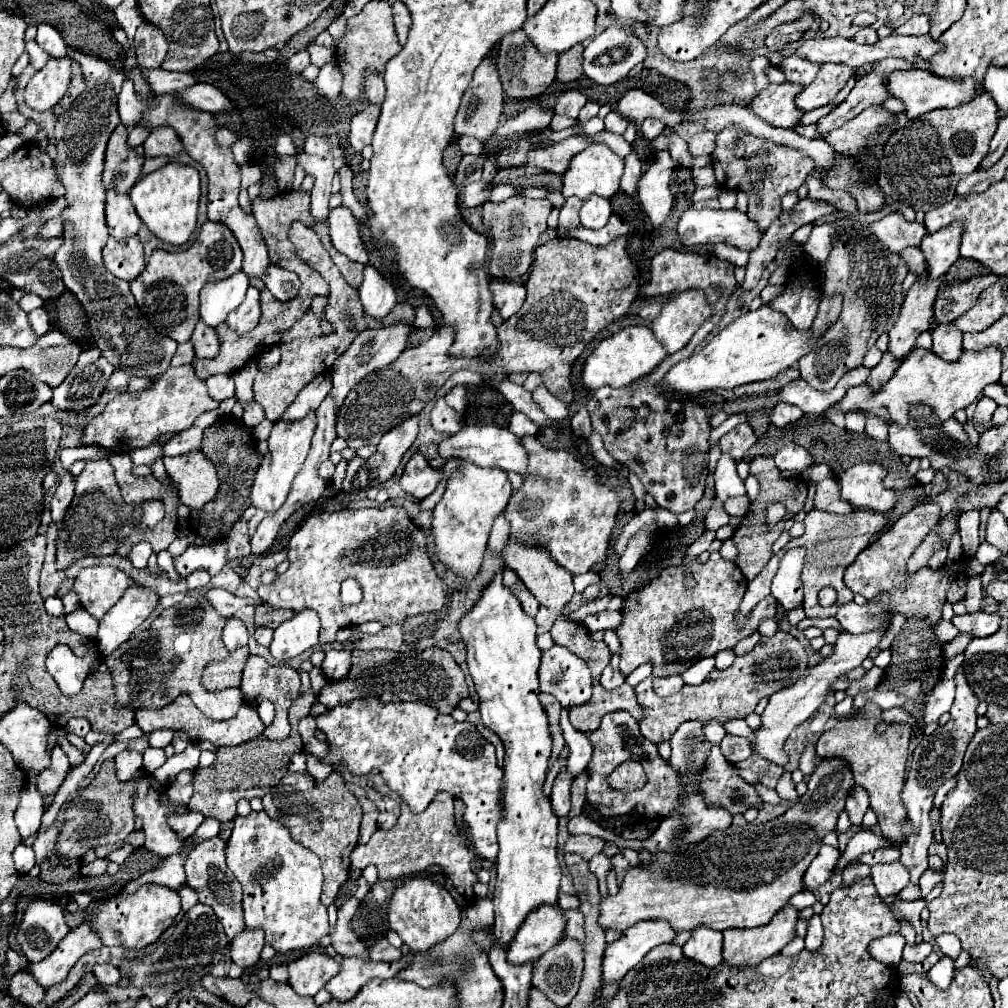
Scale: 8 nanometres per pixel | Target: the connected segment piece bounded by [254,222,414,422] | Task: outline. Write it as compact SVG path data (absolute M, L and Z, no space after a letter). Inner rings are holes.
M296 222L290 228L290 240L294 242L298 256L308 262L314 270L318 270L322 274L322 278L328 282L330 292L326 296L328 304L324 308L324 314L318 316L312 312L312 308L292 326L282 334L282 340L278 344L282 358L274 368L268 370L258 370L256 380L254 380L254 400L264 408L266 412L266 420L280 420L282 412L288 408L288 404L292 404L292 400L296 398L296 394L310 384L316 376L328 372L332 368L332 364L348 350L348 346L352 344L352 340L366 328L384 328L388 324L396 324L396 322L412 322L414 318L414 308L408 304L396 304L392 308L390 314L386 314L384 318L372 318L364 312L360 300L358 300L358 290L352 288L342 276L340 270L334 266L334 262L330 260L330 254L324 250L320 238L316 236L316 232L312 228L306 228L304 224ZM320 318L326 318L328 322L332 322L334 332L330 336L322 336L320 332Z

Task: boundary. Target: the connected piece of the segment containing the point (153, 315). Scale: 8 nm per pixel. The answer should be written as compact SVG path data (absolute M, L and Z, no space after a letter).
M206 220L194 244L184 252L154 250L146 268L130 282L132 296L146 320L176 342L188 342L198 322L198 298L208 280L222 280L238 272L242 264L242 250L232 230L222 222Z

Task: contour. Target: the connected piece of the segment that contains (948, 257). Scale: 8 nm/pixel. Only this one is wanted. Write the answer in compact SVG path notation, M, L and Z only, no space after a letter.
M952 224L940 232L934 232L922 238L922 254L928 264L928 276L940 278L948 268L958 260L958 242L960 242L960 224Z

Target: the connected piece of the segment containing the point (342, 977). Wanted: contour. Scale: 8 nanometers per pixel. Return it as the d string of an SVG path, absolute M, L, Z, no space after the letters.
M402 956L400 962L374 962L374 960L362 960L362 958L344 958L340 964L340 972L328 980L328 984L324 986L334 1000L338 1002L348 1002L352 1000L360 988L378 978L378 976L396 976L400 972L400 966L404 968L404 964L408 962L406 956Z

